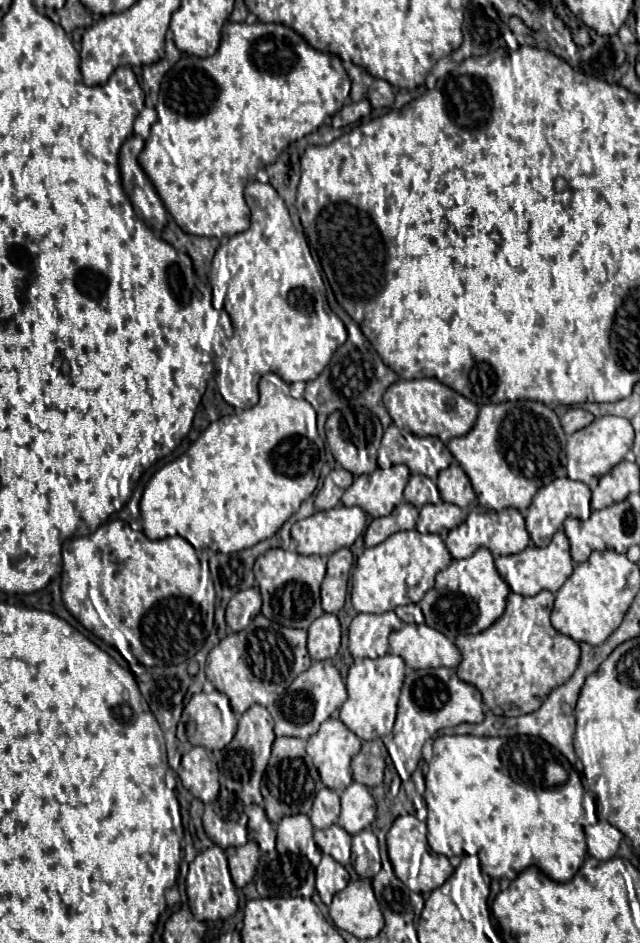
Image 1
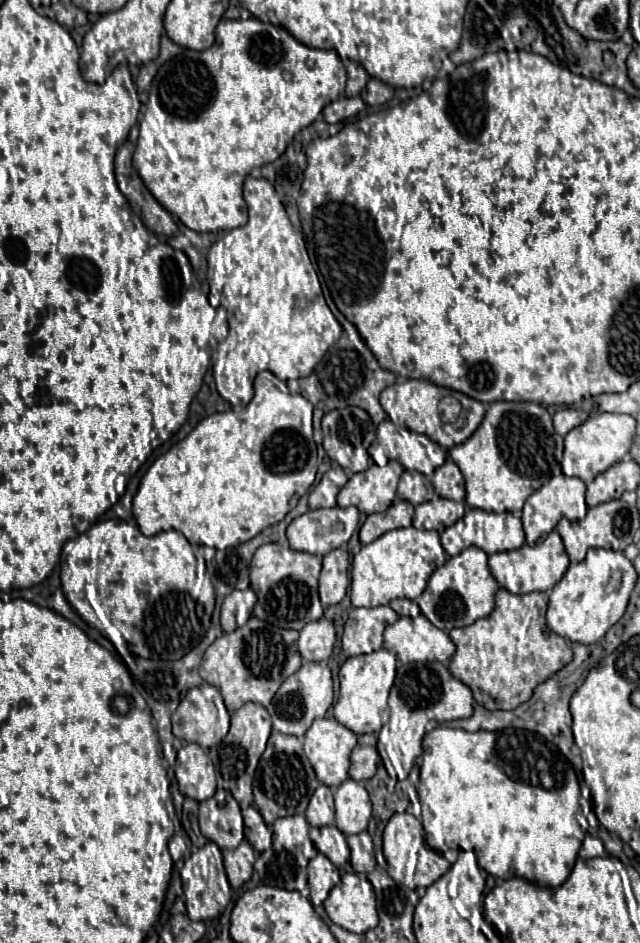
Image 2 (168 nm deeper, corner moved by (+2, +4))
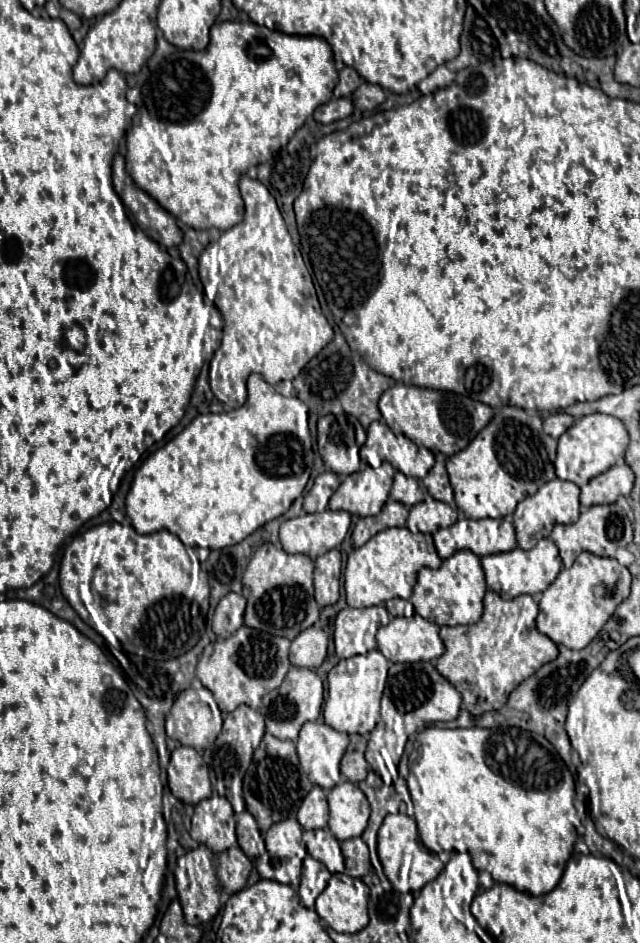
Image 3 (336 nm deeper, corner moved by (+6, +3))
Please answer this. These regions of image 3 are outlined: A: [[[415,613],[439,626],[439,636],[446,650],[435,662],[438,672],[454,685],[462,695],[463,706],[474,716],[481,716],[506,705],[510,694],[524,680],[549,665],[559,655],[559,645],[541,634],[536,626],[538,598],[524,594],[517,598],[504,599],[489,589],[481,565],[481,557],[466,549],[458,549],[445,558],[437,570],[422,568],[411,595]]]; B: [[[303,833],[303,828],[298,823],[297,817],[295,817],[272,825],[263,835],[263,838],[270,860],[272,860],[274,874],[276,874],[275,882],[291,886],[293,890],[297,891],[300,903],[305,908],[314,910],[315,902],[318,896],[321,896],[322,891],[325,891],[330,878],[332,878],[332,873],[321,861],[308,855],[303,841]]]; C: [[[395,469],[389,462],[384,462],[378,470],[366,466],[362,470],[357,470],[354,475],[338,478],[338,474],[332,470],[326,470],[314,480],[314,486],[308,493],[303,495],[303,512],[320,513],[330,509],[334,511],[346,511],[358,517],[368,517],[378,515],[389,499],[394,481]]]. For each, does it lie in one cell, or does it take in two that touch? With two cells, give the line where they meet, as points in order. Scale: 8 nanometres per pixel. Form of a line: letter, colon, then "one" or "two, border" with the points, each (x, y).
A: two, border (488, 588), (483, 595), (481, 616), (474, 623), (442, 625), (439, 627)
B: two, border (307, 854), (302, 860), (297, 890)
C: two, border (342, 478), (339, 486), (329, 498), (329, 508)

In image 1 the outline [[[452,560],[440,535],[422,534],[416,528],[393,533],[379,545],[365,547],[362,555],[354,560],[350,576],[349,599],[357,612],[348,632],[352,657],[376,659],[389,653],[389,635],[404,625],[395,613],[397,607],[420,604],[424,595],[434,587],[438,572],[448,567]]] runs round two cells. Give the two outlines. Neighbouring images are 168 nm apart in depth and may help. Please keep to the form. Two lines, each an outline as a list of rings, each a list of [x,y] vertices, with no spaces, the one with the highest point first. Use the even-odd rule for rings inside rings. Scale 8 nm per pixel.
[[[416,528],[393,533],[379,545],[365,547],[362,555],[354,560],[350,576],[349,599],[357,613],[369,614],[386,613],[386,611],[396,610],[399,605],[408,605],[408,603],[420,604],[424,595],[434,587],[438,572],[448,567],[452,560],[453,557],[446,547],[446,542],[438,534],[422,534]]]
[[[395,610],[381,614],[357,613],[348,632],[349,650],[353,658],[376,659],[389,653],[389,635],[404,623]]]

